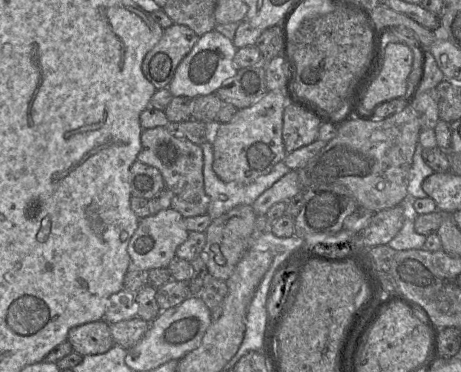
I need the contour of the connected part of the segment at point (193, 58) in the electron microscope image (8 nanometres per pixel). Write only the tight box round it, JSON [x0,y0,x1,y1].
[167,30,237,99]

